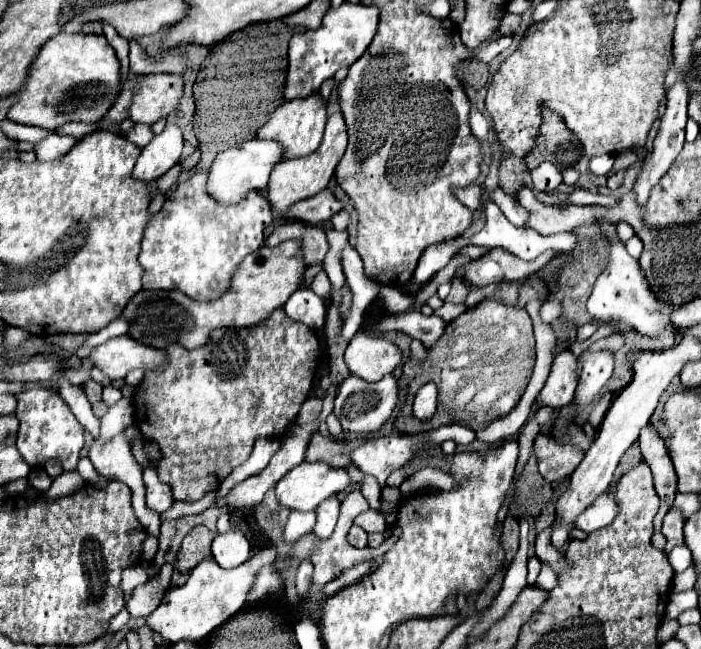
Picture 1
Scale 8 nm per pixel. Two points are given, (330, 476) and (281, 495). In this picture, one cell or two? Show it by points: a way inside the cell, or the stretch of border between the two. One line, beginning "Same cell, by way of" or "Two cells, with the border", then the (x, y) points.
Same cell, by way of (306, 486)

